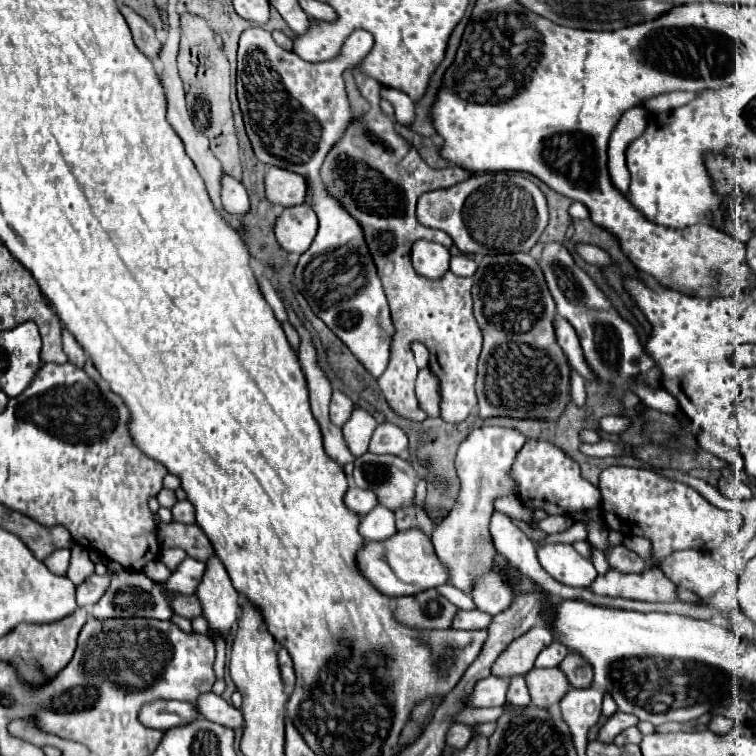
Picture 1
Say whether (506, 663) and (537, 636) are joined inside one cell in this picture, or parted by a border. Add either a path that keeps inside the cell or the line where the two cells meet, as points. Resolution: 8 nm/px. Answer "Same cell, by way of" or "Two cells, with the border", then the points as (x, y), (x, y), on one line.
Same cell, by way of (509, 656)

